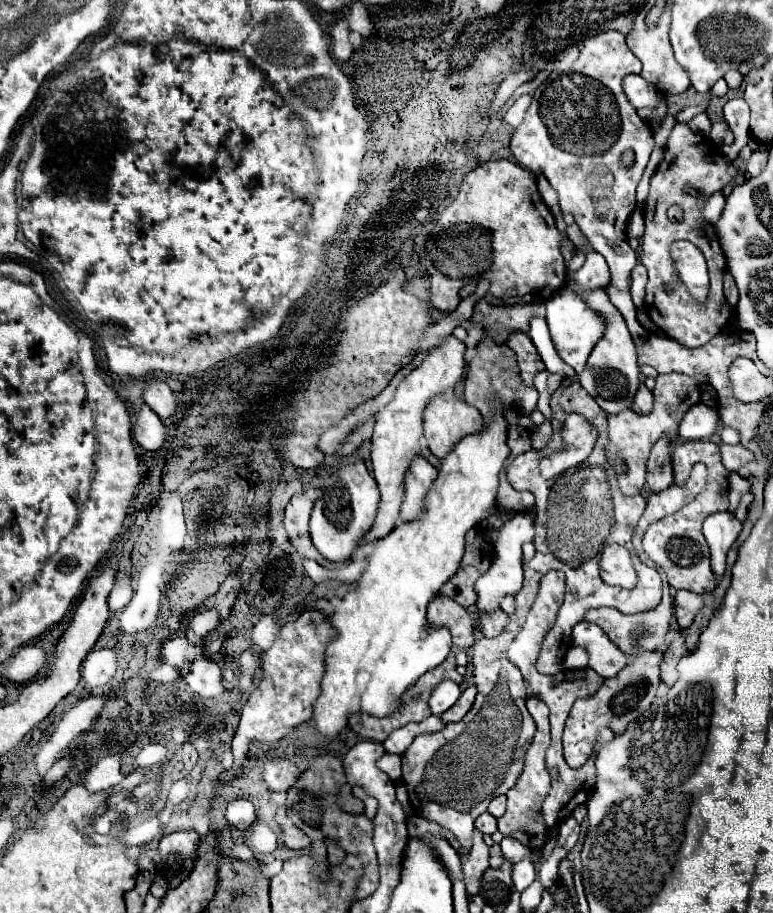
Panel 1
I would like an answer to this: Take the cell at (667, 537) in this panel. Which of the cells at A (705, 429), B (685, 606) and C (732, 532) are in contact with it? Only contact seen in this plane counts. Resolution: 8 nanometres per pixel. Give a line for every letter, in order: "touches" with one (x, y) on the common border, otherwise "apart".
A: touches (694, 440)
B: touches (689, 590)
C: touches (708, 545)

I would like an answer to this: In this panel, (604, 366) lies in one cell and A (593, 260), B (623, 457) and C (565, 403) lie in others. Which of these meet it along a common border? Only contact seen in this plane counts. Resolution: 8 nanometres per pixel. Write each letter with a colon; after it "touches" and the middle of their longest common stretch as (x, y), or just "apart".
A: touches (594, 288)
B: touches (620, 411)
C: touches (590, 395)

